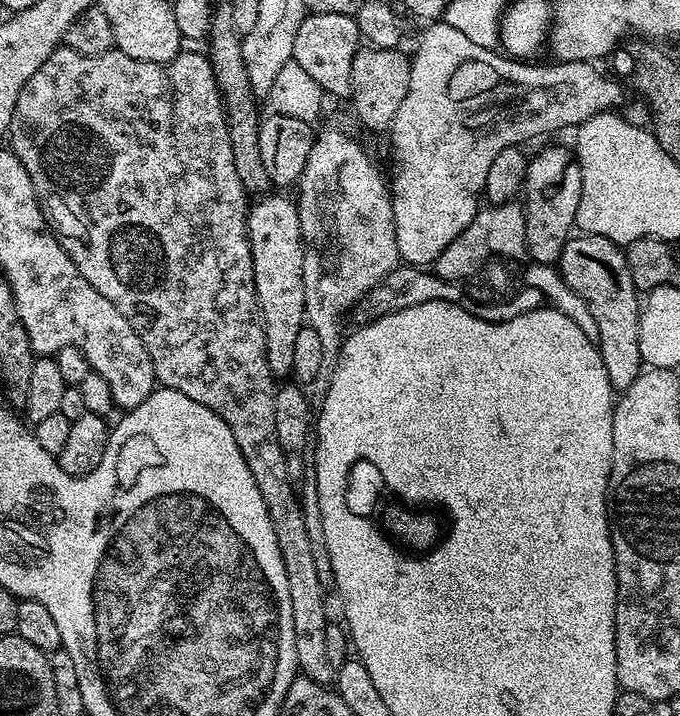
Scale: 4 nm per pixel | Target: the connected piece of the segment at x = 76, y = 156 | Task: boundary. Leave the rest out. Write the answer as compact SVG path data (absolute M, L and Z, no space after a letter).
M61 46L38 66L30 82L22 86L18 94L18 102L14 106L14 118L8 127L10 151L16 155L18 162L26 166L26 174L30 174L30 182L34 182L36 197L40 209L52 226L57 236L62 234L86 234L90 244L90 256L75 256L74 266L102 294L102 298L110 298L114 306L118 306L118 314L134 326L134 334L142 338L142 346L146 346L146 354L154 362L154 374L163 387L173 388L186 398L194 398L194 402L202 402L226 426L230 426L230 434L234 434L234 442L238 442L238 450L242 450L242 458L246 458L246 466L250 466L250 474L254 474L254 482L258 482L258 490L262 490L262 502L266 502L266 510L270 514L270 522L274 522L274 538L278 538L278 550L282 554L282 562L286 566L286 582L290 585L290 610L294 614L294 650L296 651L296 666L299 675L310 678L319 684L331 685L336 678L336 669L330 666L330 657L326 651L326 626L330 622L328 608L324 605L324 584L320 581L320 568L316 565L316 552L312 549L312 536L308 533L308 520L300 509L300 500L292 493L294 482L288 476L286 458L282 454L282 446L278 446L278 430L274 430L274 398L276 397L277 381L272 375L266 362L266 338L264 327L260 325L260 307L256 301L254 286L254 262L248 237L248 210L250 207L249 193L244 191L242 182L238 182L238 174L234 170L234 150L230 150L228 137L228 117L224 114L224 100L220 96L220 88L214 78L211 59L203 51L181 51L169 64L158 62L138 62L138 58L130 58L130 54L111 50L102 54L82 54L67 46Z

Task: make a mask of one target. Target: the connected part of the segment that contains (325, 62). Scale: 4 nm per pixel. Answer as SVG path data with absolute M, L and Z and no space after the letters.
M313 12L305 15L302 26L298 26L298 34L294 38L292 58L294 63L302 66L314 82L323 88L329 97L352 95L352 63L354 54L362 47L360 31L355 19L346 14L322 14Z

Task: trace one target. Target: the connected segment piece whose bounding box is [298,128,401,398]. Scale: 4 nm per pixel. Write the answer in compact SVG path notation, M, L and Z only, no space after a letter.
M324 128L316 132L316 141L310 150L310 158L306 158L306 170L300 176L298 181L298 189L300 188L300 196L298 195L298 207L300 210L300 233L304 239L304 273L302 274L302 282L304 283L304 319L307 327L312 328L318 334L318 338L322 342L322 370L318 374L318 378L311 385L310 392L313 397L323 398L326 390L332 381L332 371L336 368L336 363L340 357L340 347L346 339L346 327L344 328L344 319L349 319L350 313L355 309L359 300L366 293L380 283L385 277L390 275L395 268L401 263L400 251L398 250L398 238L394 230L394 210L392 209L392 194L390 191L389 181L380 173L378 165L372 161L372 156L351 136L348 132L343 132L340 128Z

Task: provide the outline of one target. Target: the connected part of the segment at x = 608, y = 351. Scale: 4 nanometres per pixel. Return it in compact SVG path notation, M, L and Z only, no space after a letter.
M576 234L562 250L558 267L566 286L570 286L590 306L594 322L598 326L598 347L602 354L602 366L606 366L606 378L617 393L622 393L638 378L642 371L640 358L640 310L641 293L634 286L628 257L621 245L601 236Z

